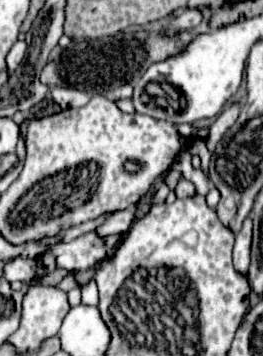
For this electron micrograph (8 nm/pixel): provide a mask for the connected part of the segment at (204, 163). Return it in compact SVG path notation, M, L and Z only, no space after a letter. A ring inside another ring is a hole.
M194 138L194 140L189 144L187 150L190 152L190 154L195 154L200 157L201 169L204 174L208 176L208 165L211 160L212 154L206 146L205 139Z

